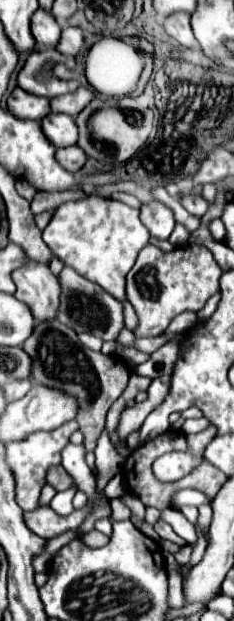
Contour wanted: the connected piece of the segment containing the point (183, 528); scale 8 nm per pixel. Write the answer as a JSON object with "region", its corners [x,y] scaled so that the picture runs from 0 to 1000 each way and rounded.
{"region":[[[739,818],[697,821],[688,837],[722,841],[722,844],[739,847],[739,853],[748,853],[774,866],[791,866],[791,873],[808,873],[808,876],[833,876],[833,873],[842,873],[833,844],[816,844],[816,841],[808,841],[774,824],[765,824],[765,821],[739,821]]]}

